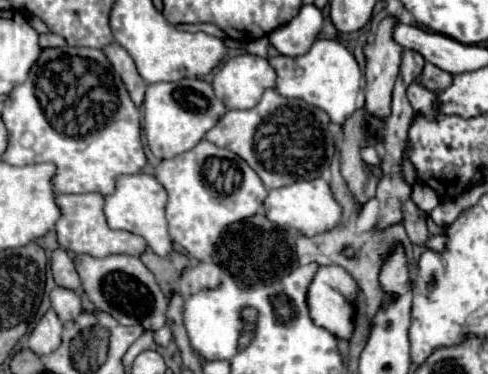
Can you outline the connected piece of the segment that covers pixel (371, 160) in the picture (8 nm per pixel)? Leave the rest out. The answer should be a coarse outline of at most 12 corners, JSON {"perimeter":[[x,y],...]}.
{"perimeter":[[363,148],[361,156],[371,168],[379,168],[379,152],[375,148]]}

